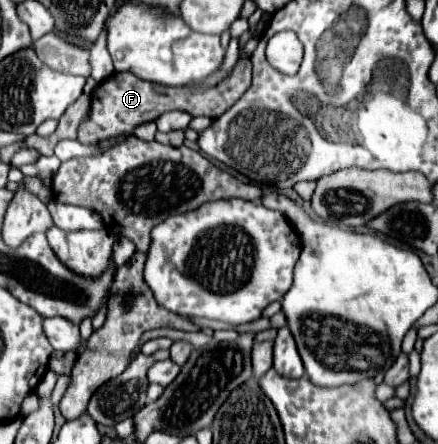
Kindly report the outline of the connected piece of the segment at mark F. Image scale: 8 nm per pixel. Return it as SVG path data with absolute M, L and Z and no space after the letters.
M243 59L235 65L231 77L227 77L223 83L219 83L215 89L199 89L191 91L189 87L163 87L155 85L143 79L137 79L133 73L113 73L107 79L103 79L93 95L91 95L91 109L85 115L85 119L79 123L77 129L77 141L83 145L99 145L101 141L117 139L121 135L131 135L137 125L155 121L159 115L167 111L185 111L193 117L205 115L211 119L221 117L241 95L251 87L251 63L249 59Z

